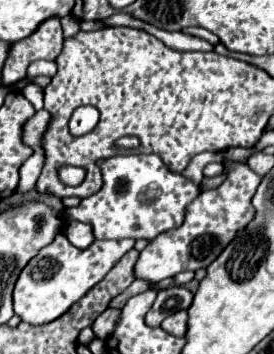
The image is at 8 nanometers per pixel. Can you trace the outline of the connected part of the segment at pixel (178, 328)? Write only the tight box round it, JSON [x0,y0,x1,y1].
[161,310,187,336]

